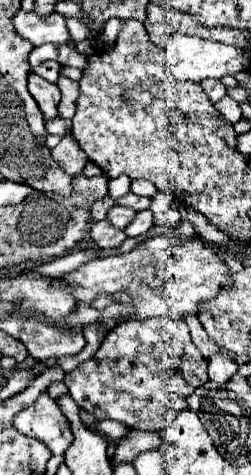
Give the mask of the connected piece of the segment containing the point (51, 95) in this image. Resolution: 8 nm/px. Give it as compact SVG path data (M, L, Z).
M31 72L29 74L29 92L35 98L35 102L39 104L39 110L43 112L45 120L51 120L47 116L57 118L57 106L61 100L61 92L59 92L57 84L51 84Z

